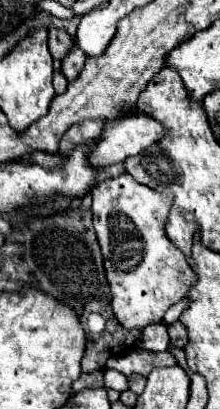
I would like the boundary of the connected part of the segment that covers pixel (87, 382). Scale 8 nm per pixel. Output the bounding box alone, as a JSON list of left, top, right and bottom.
[72,370,103,392]

